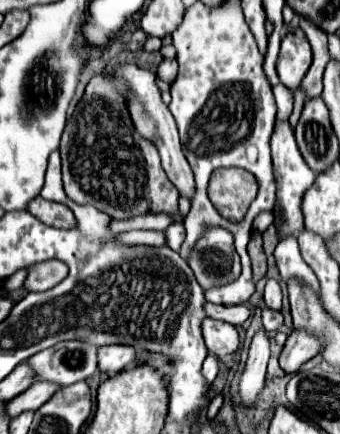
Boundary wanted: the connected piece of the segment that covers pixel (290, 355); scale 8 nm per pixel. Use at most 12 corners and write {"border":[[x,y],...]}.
{"border":[[294,329],[282,349],[280,367],[296,373],[320,355],[324,343]]}

